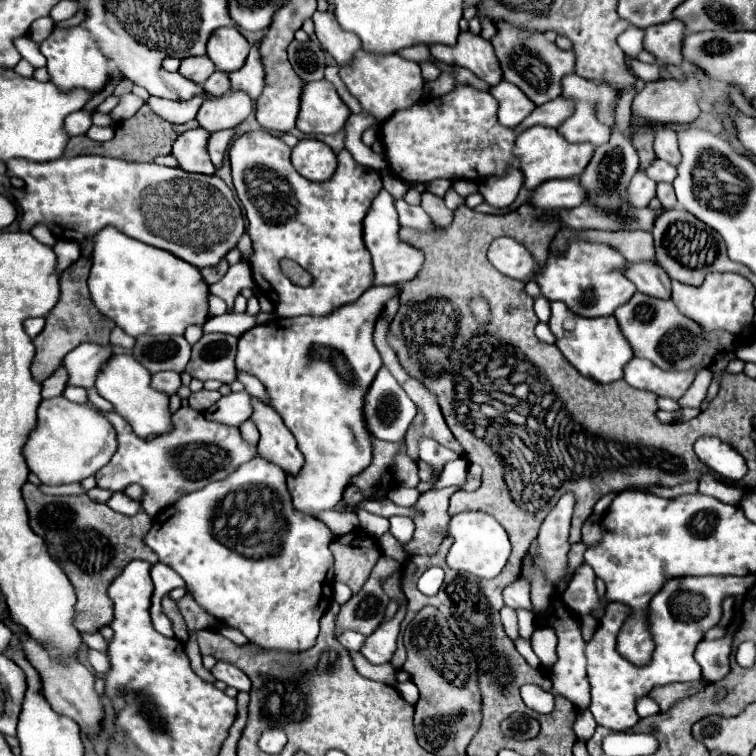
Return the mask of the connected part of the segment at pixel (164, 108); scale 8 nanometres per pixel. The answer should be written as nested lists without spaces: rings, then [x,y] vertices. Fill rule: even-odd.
[[[150,96],[148,104],[150,108],[162,116],[164,120],[172,122],[172,124],[186,124],[190,120],[196,118],[196,112],[200,108],[204,100],[202,98],[192,98],[192,100],[186,100],[186,102],[174,102],[174,100],[166,100],[166,98],[156,98],[156,96]]]

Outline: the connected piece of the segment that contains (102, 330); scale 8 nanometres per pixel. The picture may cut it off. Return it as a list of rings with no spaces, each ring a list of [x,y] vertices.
[[[78,258],[70,268],[66,268],[60,274],[60,300],[56,302],[52,312],[48,312],[42,334],[38,334],[32,340],[36,346],[36,354],[34,354],[30,370],[32,370],[32,378],[36,382],[42,382],[52,372],[56,372],[56,368],[60,368],[64,356],[70,350],[74,350],[78,344],[82,344],[82,342],[92,342],[92,344],[100,344],[100,346],[108,344],[108,334],[114,328],[114,322],[94,308],[90,294],[88,294],[88,286],[86,286],[88,272],[90,272],[90,260]]]

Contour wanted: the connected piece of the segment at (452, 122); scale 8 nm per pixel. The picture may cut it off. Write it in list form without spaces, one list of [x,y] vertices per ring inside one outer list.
[[[456,86],[450,94],[426,98],[412,108],[396,112],[380,126],[392,172],[408,184],[428,184],[436,178],[460,180],[464,176],[486,178],[504,174],[510,164],[516,166],[516,132],[498,124],[496,110],[498,102],[488,92]]]

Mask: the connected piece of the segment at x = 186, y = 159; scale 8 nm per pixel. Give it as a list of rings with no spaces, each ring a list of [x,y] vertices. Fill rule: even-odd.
[[[202,128],[188,130],[178,136],[170,152],[178,160],[178,168],[188,170],[188,172],[214,174],[214,164],[210,162],[210,156],[206,152],[208,136],[210,134]]]

